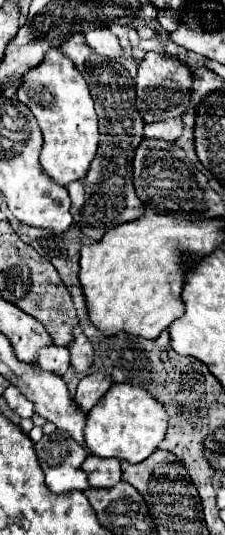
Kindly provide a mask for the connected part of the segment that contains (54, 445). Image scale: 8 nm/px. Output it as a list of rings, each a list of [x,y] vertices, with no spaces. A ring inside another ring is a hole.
[[[66,430],[44,434],[40,442],[36,442],[36,454],[46,474],[46,486],[54,494],[88,488],[86,472],[82,470],[88,452]]]

